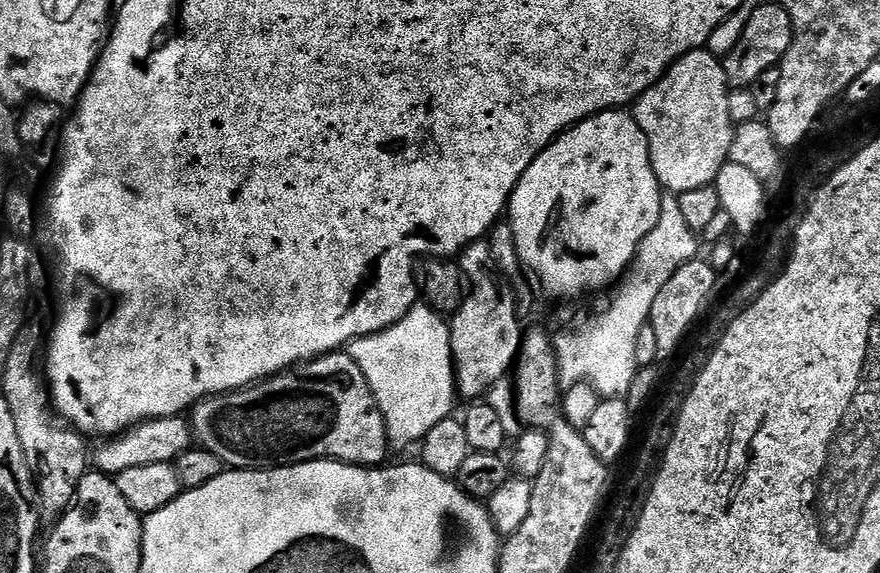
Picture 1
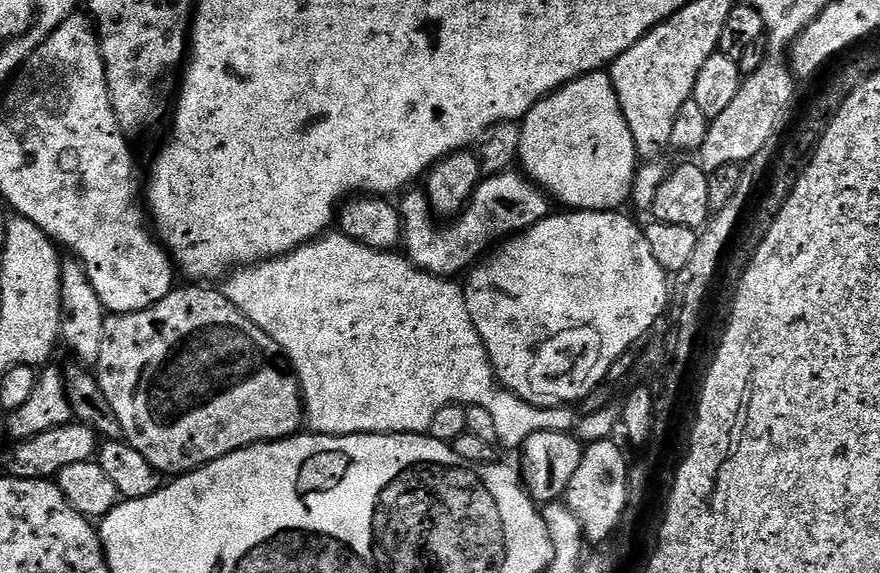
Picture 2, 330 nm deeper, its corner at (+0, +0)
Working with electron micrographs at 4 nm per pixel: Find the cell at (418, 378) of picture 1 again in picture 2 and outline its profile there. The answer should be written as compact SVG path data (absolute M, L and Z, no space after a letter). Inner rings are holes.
M325 234L318 240L311 240L308 244L303 244L301 248L295 248L286 256L275 256L272 260L261 260L255 264L237 267L223 281L225 284L222 284L222 291L228 301L242 314L246 314L246 318L250 318L250 322L254 322L254 326L266 330L266 334L270 334L270 338L274 338L274 342L278 342L278 346L287 356L288 362L296 374L296 381L300 384L300 394L304 398L304 419L307 427L312 427L309 429L318 436L362 436L393 432L424 434L427 433L434 414L438 414L438 410L442 410L442 406L473 404L482 406L482 410L487 410L493 416L494 430L498 430L498 444L501 449L519 449L527 442L530 435L537 434L538 431L571 433L574 428L574 412L571 407L537 406L533 401L523 400L521 396L516 396L513 392L508 391L497 380L496 371L492 369L492 363L486 354L486 346L482 342L478 330L474 330L474 322L470 322L470 310L466 310L463 287L451 279L423 272L411 260L403 255L400 255L401 257L396 255L400 254L395 251L379 252L370 246L362 246L339 234Z

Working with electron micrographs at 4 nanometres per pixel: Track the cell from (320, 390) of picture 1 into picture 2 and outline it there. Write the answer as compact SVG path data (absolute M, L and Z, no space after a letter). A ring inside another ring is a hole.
M212 286L188 287L192 288L173 287L172 292L166 294L166 298L162 298L162 302L158 302L146 310L105 315L102 351L98 354L98 362L94 365L96 380L100 384L102 392L106 394L106 399L110 402L115 417L121 423L124 431L123 439L130 446L134 446L134 450L138 450L138 454L142 454L142 458L146 458L146 462L150 462L150 466L154 466L161 474L168 475L169 472L169 477L172 478L182 476L185 472L192 472L195 468L202 468L205 464L214 462L226 454L234 454L243 448L295 436L305 423L304 398L300 394L300 384L296 381L296 374L293 372L287 356L284 355L284 351L278 346L278 342L274 342L274 338L270 338L270 334L266 334L266 330L254 326L254 322L250 322L250 318L246 318L246 314L242 314L228 301L223 291L216 289L215 292L212 289L215 287Z

